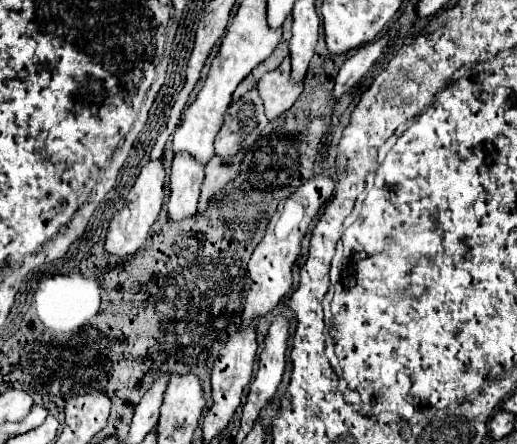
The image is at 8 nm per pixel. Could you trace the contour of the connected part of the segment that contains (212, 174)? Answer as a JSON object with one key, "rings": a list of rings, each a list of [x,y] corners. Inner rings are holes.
{"rings":[[[214,156],[208,164],[206,164],[206,176],[204,176],[204,184],[202,184],[202,194],[200,194],[200,204],[198,210],[206,210],[210,206],[210,200],[218,194],[224,192],[224,188],[236,178],[238,172],[238,164],[240,160],[236,158],[236,162],[228,162],[222,166],[222,160],[218,156]]]}

